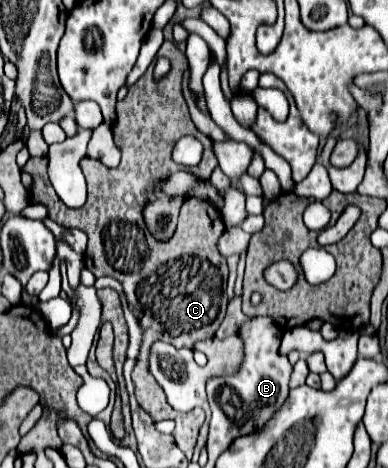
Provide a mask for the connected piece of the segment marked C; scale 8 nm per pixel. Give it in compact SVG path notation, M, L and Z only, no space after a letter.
M163 42L159 54L171 60L171 72L161 82L153 82L155 62L151 62L147 72L129 88L143 90L143 100L137 98L127 104L123 100L117 106L117 116L147 116L147 124L153 124L153 144L139 134L127 134L123 138L123 158L117 168L107 168L99 160L85 156L81 160L81 168L87 178L85 206L79 210L69 210L59 196L55 196L55 190L47 178L47 158L29 158L23 166L23 172L33 178L31 202L47 206L53 222L65 228L81 228L89 234L85 266L95 276L113 276L123 284L129 308L145 328L141 352L149 352L157 340L169 340L177 346L191 346L191 340L213 338L227 310L227 294L223 290L227 286L229 270L217 248L217 242L225 230L221 212L207 202L185 202L179 216L179 232L167 244L153 240L143 222L143 208L151 198L155 198L155 186L173 174L171 152L179 138L195 136L203 144L203 158L199 166L191 168L191 174L197 178L207 180L219 164L213 152L213 140L195 128L183 98L181 82L183 72L187 70L185 54L175 46L175 42Z

